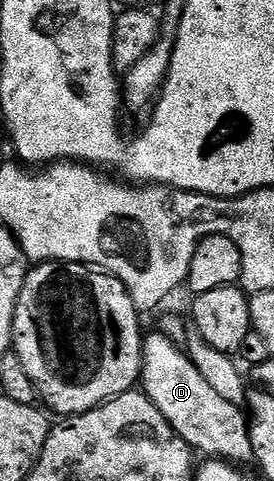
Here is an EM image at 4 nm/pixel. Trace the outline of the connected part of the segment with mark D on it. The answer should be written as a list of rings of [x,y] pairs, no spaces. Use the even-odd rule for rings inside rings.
[[[162,332],[148,333],[143,339],[141,390],[192,451],[200,450],[208,459],[232,464],[250,463],[254,459],[248,415],[217,396],[186,353]]]

